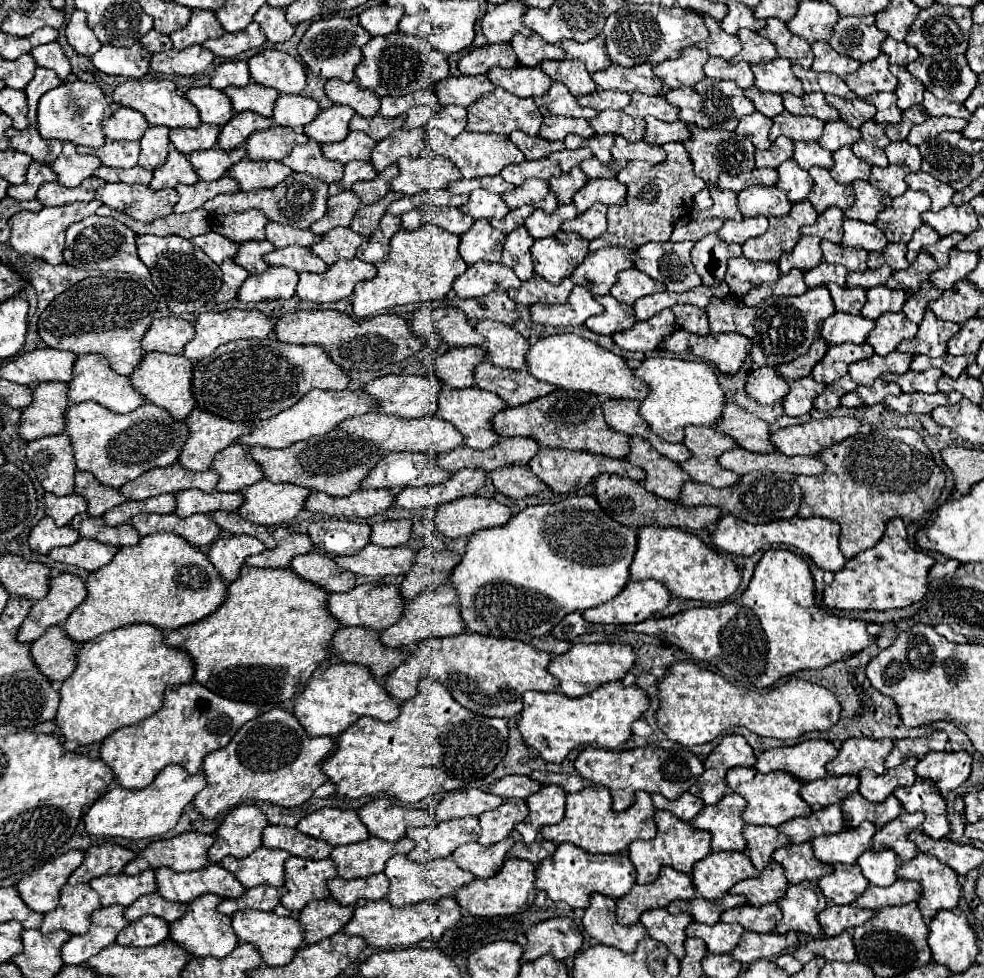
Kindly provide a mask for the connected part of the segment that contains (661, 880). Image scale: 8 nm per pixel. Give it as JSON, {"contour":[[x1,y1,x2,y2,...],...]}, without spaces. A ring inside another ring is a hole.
{"contour":[[663,867,657,881,635,885,625,897,617,899,617,921,621,925,635,925,647,909,667,907,675,899,693,899,695,887,689,875]]}

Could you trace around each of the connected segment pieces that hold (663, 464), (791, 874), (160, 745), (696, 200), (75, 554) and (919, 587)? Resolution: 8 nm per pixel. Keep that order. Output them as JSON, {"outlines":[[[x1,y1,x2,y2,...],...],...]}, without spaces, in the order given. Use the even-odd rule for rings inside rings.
{"outlines":[[[631,437,625,461,645,469,645,479,641,481,643,487,649,493,669,501,675,501,679,497,681,485,689,479,677,463,661,457,661,453,657,453,655,449,649,449,649,445,641,441,641,437]],[[791,843,787,847,777,849,773,859,785,867,785,877,789,883,801,881,819,881,821,877,833,873,833,865,825,865,817,861,811,843]],[[185,683,165,691,163,707,157,715,143,719,137,725,123,727,111,733,101,743,101,761,107,763,115,781,125,789,143,789,153,783,157,773,167,765,181,765,185,771,199,773,205,755,225,747,237,729,255,719,257,705,219,697,199,683]],[[687,125,691,131,691,139,685,141,685,149,693,161,693,171,697,177,701,177,705,181,705,189,699,191,693,197,693,207,695,209,707,209,711,205,711,195,709,195,709,185,717,187,717,177,719,173,731,173,731,175,739,175,745,171,751,171,755,167,755,147,747,137,737,135,735,131,721,131,721,129,699,129,695,125]],[[79,539,75,545,53,549,47,557,51,561,75,565,85,571,97,571,99,567,103,567,111,561,115,551,117,551,117,547,101,545,99,541,93,541,93,539]],[[891,519,885,527,881,541,857,553,845,563,833,577,833,581,823,591,823,605,829,609,875,609,887,611,895,607,907,607,919,601,927,593,927,573,935,559,923,551,915,551,907,543,905,521]]]}

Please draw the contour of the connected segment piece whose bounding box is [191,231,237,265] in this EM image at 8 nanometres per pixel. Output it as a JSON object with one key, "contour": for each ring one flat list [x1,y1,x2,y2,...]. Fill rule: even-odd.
{"contour":[[209,231,205,235,197,235,191,239,193,245,201,247,217,265,221,265,225,259,233,259,237,255,237,243,225,239,223,235]]}

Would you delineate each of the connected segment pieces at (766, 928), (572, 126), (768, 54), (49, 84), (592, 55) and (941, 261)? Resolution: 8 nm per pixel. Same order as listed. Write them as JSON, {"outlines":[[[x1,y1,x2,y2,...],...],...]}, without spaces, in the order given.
{"outlines":[[[769,903,769,905,741,905,741,907,733,907,727,909,721,915,721,921,725,923,739,923,749,931,757,931,757,933,771,933,775,931,777,923,781,921,781,909,777,907,777,903]],[[545,117,539,137,545,141,563,141,569,133,577,133,581,137,593,137,593,129,585,119,569,119,569,117]],[[741,29,737,33,737,37,739,37,743,49,733,61,747,61,747,63,755,65,755,63,769,63,777,57,775,45,771,41,763,39,759,33,749,31,749,29]],[[35,69,35,77,33,81,25,87,25,95,27,95,27,103,29,103,29,111,27,111,27,119,29,123,35,127,37,123,37,103,41,99,43,93,47,93,49,89,61,85,61,79,51,71,51,69]],[[597,35,595,39,587,41,587,43,577,43,573,39,565,39,565,41,561,41,561,47,565,49,567,59,583,61,589,73,603,71,605,67,611,65,611,61,605,53,605,37,603,35]],[[951,233,951,235,947,235,947,237,941,237,937,243,929,245,925,251,927,251,929,255,933,255,933,259,937,261,937,265,939,265,939,267,943,267,943,265,947,263,949,249,953,249,961,239,963,239,963,235,961,235,961,233]]]}

